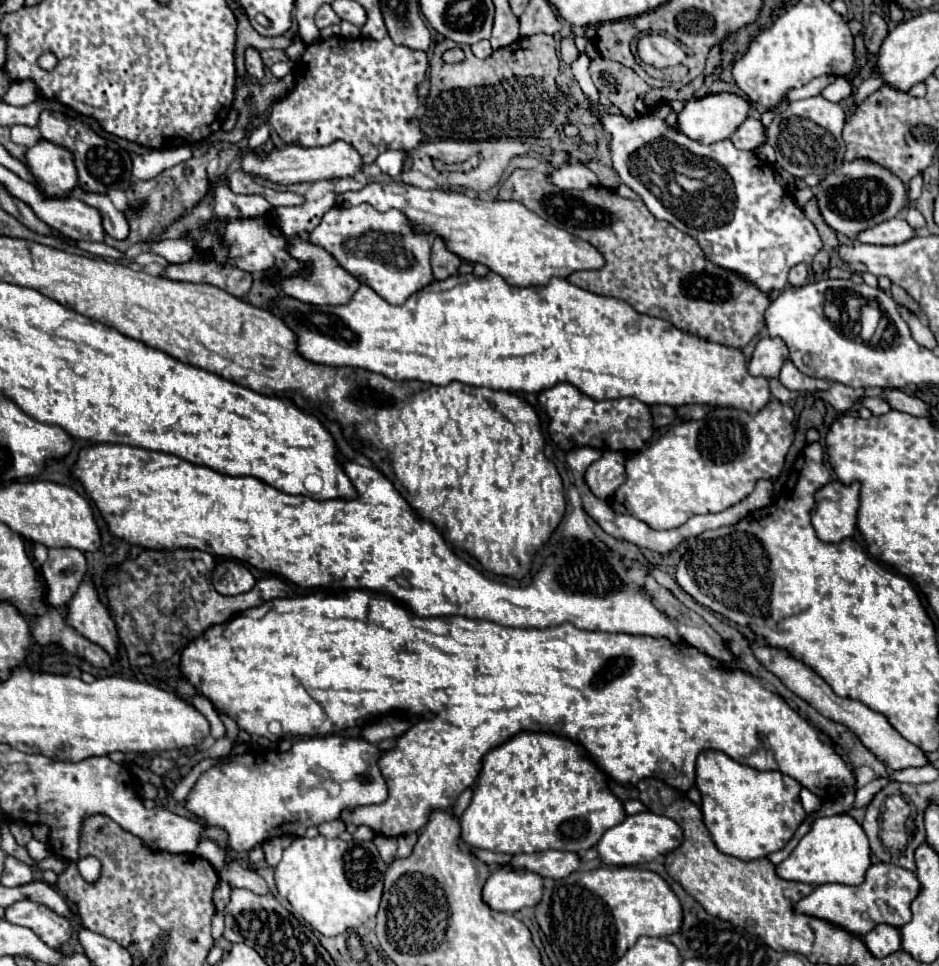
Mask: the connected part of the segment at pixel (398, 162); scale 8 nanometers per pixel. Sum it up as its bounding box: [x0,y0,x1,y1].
[376,150,404,178]

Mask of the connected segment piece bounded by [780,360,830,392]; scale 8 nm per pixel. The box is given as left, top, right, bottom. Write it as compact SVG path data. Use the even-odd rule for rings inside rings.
M790 360L782 366L780 372L780 382L788 388L788 390L802 390L802 392L822 392L830 388L828 380L820 380L820 378L810 378L806 374L802 374Z

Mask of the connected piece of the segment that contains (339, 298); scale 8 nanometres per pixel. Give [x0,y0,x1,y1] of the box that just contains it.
[278,236,360,306]

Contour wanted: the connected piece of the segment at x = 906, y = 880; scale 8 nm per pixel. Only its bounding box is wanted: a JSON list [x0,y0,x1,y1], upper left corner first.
[796,864,918,936]

